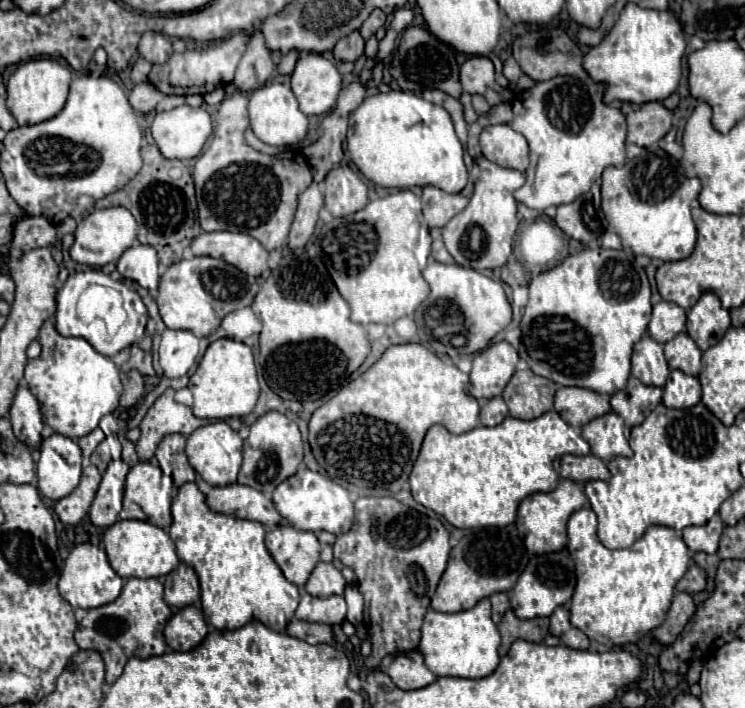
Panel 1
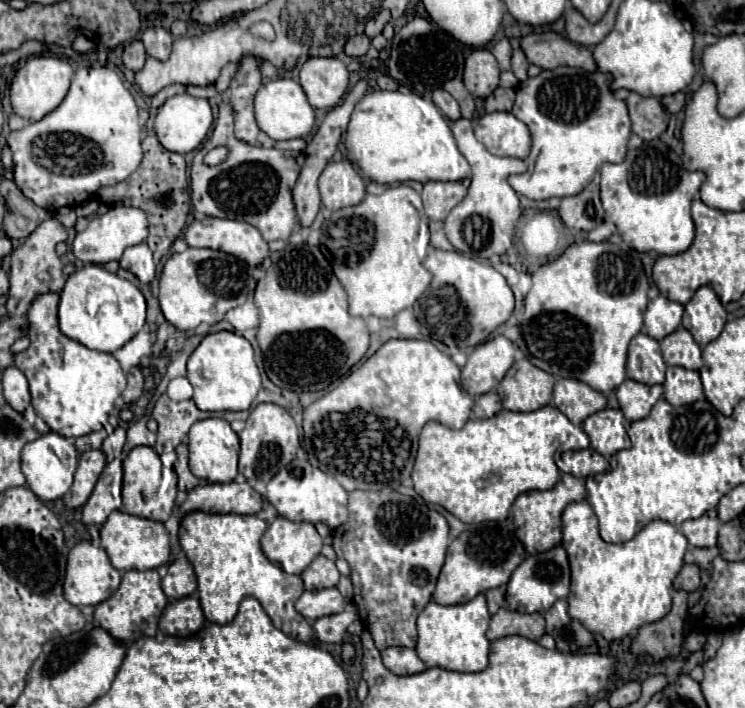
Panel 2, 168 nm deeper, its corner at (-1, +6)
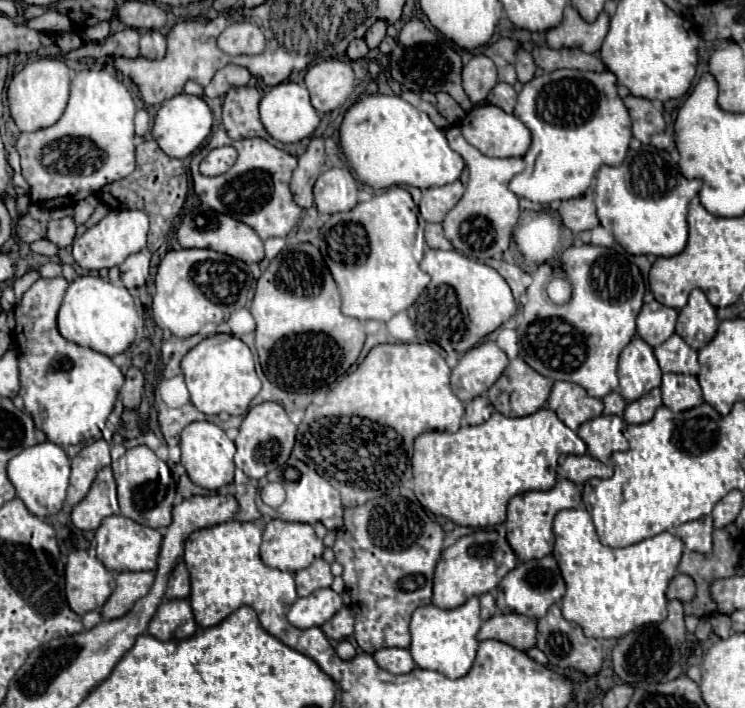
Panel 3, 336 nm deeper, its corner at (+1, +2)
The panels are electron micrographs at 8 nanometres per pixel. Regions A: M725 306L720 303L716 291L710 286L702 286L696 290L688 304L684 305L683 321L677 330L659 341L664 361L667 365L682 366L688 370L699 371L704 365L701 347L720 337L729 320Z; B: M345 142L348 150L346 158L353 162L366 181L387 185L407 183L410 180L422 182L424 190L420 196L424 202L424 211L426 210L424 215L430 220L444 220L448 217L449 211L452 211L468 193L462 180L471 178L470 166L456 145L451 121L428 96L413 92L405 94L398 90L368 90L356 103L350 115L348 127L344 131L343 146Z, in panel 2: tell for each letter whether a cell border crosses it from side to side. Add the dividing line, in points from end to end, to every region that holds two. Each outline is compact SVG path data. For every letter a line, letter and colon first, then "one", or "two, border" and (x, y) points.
A: two, border (681, 326), (691, 336), (700, 347)
B: two, border (461, 181), (430, 180), (423, 183)

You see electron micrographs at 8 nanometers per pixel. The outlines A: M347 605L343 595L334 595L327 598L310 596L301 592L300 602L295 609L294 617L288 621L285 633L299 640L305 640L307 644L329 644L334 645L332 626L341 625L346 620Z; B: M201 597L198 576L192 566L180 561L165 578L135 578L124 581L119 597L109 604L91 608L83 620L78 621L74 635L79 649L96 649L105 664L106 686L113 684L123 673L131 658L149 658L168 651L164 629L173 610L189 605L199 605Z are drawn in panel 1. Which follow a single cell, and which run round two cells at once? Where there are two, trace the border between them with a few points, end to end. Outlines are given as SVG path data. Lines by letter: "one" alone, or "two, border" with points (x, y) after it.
A: two, border (293, 617), (326, 623), (331, 627)
B: two, border (163, 578), (163, 599), (173, 609)

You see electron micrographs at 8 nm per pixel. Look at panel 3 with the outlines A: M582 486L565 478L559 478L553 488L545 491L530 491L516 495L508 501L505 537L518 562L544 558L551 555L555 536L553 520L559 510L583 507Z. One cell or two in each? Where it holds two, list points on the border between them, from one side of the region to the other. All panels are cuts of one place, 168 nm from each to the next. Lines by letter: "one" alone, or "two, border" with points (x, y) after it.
A: one

